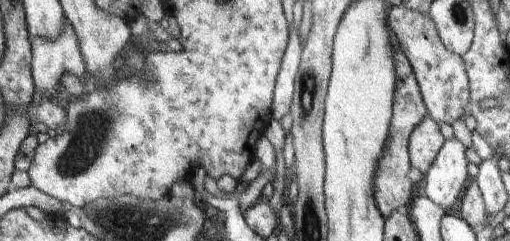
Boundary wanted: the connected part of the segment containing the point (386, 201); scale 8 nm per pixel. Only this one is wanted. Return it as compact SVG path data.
M394 49L394 67L396 69L396 91L394 92L394 105L388 139L384 145L384 151L378 159L376 173L374 173L374 199L378 206L378 211L384 219L392 215L396 209L403 210L411 205L412 180L408 177L411 163L409 160L409 137L412 131L422 120L429 115L426 109L421 91L414 77L414 71L410 67L410 61L401 49Z

